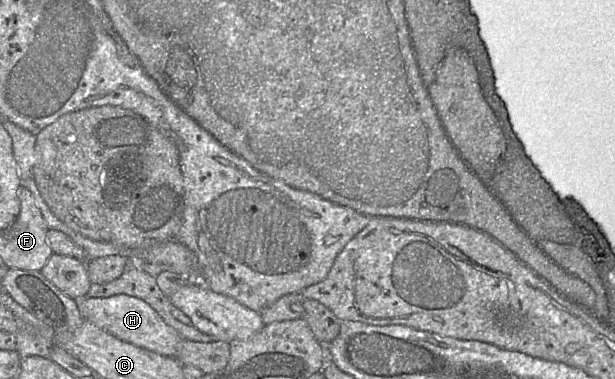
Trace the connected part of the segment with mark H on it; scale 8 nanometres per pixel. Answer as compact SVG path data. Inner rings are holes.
M120 294L108 298L84 297L77 300L78 308L85 320L89 320L100 329L114 337L150 350L162 356L174 357L183 338L179 333L167 325L159 314L145 301Z

